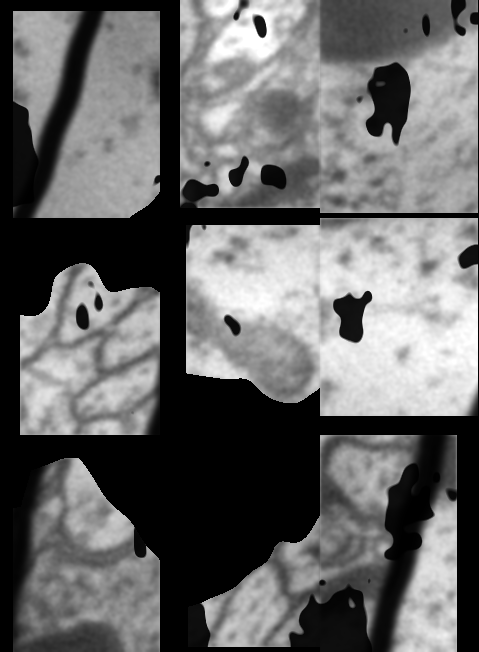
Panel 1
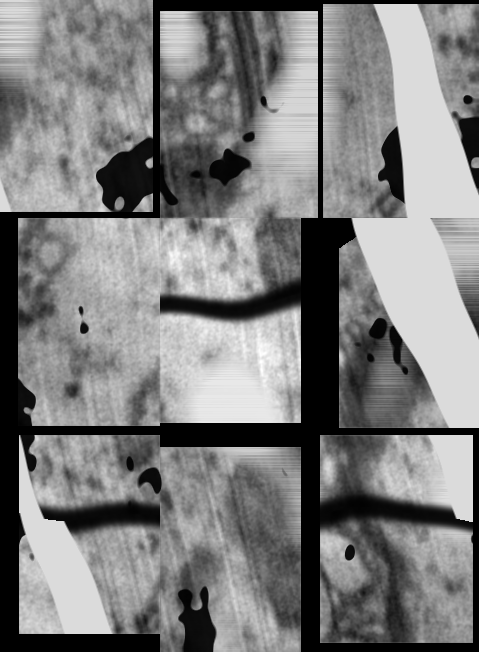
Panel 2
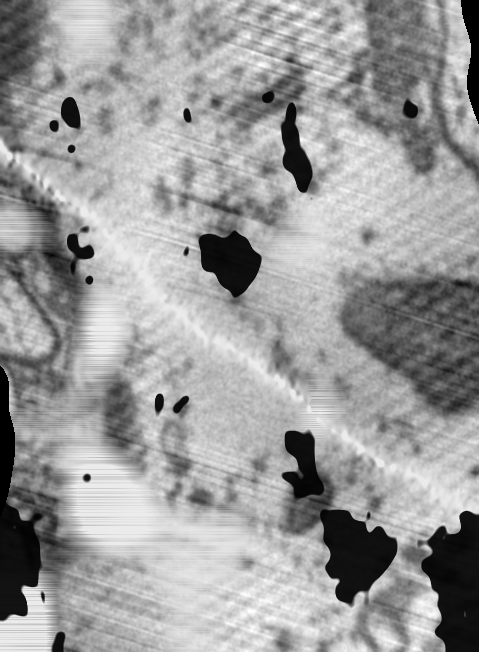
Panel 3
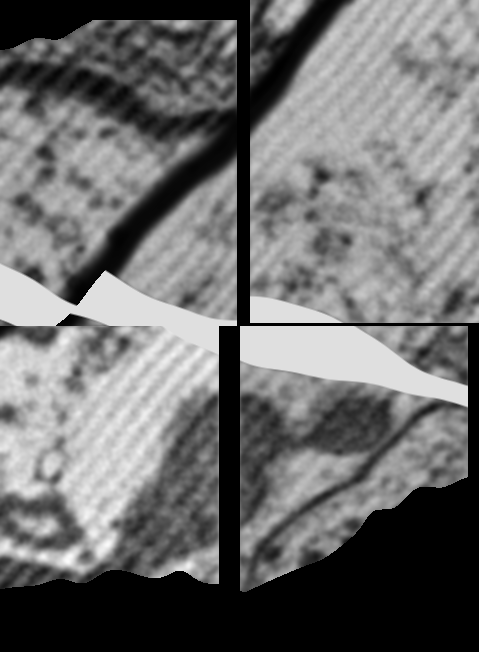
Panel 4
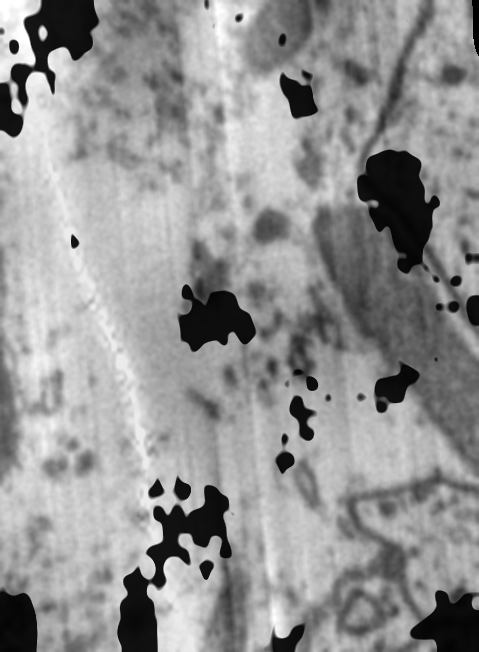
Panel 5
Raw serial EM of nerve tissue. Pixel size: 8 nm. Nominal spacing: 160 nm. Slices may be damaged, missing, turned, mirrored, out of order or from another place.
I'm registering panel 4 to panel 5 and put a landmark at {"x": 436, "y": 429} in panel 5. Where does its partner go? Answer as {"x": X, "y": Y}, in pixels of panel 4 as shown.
{"x": 149, "y": 498}

